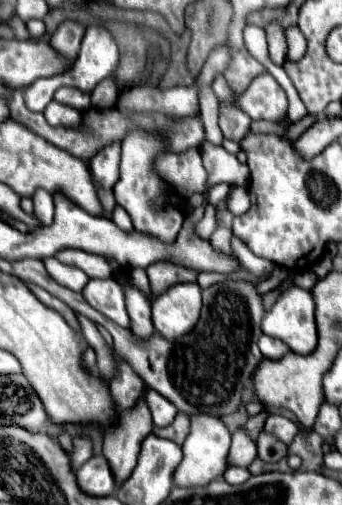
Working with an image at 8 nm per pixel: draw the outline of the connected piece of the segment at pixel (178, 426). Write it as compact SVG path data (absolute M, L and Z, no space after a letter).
M178 414L170 426L166 426L166 428L154 426L154 428L152 428L152 434L158 436L158 438L172 440L172 442L176 442L178 446L182 446L182 442L184 442L186 436L188 436L188 430L190 430L190 418L188 418L186 414Z

